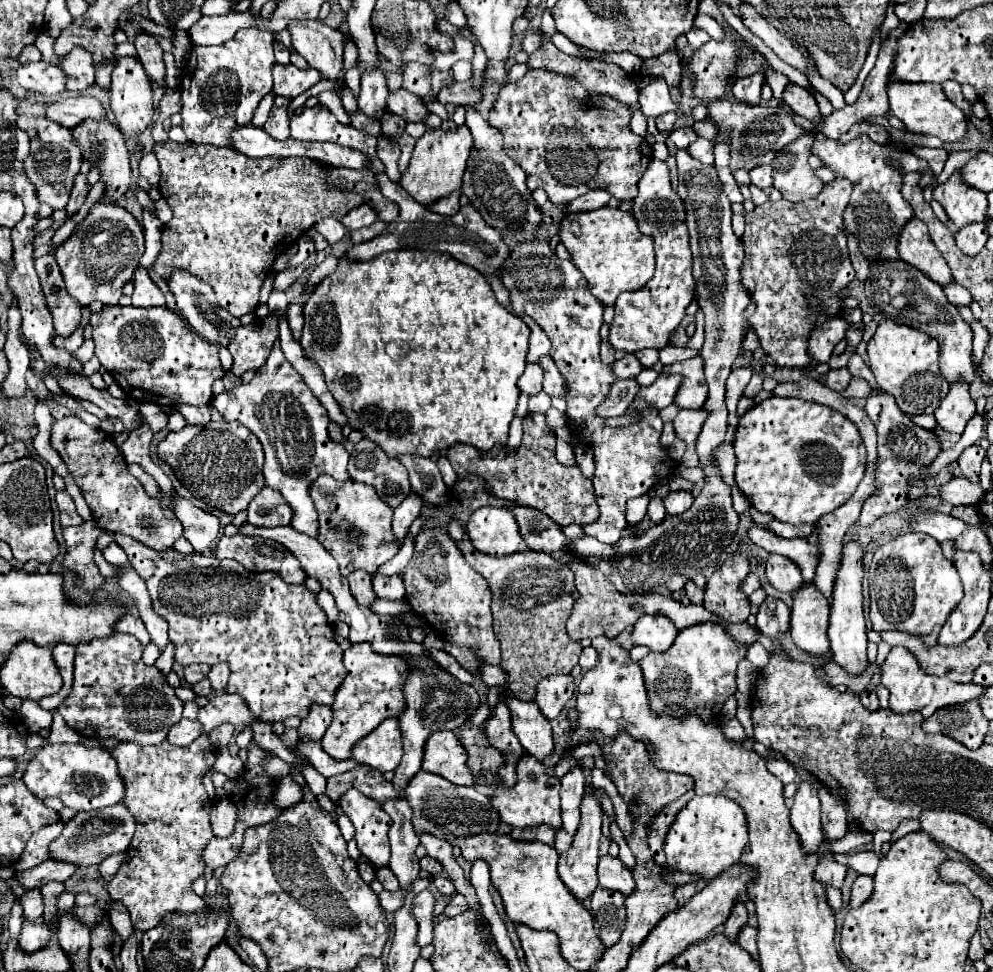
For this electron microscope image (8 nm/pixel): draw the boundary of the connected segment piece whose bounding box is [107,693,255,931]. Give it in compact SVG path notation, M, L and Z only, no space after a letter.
M223 693L215 695L209 699L205 707L201 707L201 723L203 723L203 733L197 737L191 745L187 747L177 747L171 745L169 741L163 741L161 745L137 745L135 741L123 741L115 749L111 749L111 757L117 761L121 779L125 781L127 793L123 803L127 809L133 811L133 817L137 821L137 829L133 835L133 841L127 849L127 863L119 867L115 877L109 883L109 899L119 901L127 907L133 927L137 931L147 931L161 923L169 913L209 913L211 907L203 901L203 897L195 895L191 889L193 881L203 875L205 863L201 859L201 853L207 845L207 839L211 839L211 823L209 823L209 813L211 813L211 799L201 783L203 773L207 767L215 763L215 749L211 749L209 741L209 731L221 723L236 723L236 726L245 727L251 725L255 717L249 713L247 705L241 701L241 697Z

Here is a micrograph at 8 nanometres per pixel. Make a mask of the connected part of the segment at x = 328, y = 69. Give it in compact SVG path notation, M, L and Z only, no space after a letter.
M321 21L291 23L289 31L295 51L303 55L309 67L317 69L323 79L335 81L335 93L341 95L345 89L345 79L341 74L344 65L343 33Z

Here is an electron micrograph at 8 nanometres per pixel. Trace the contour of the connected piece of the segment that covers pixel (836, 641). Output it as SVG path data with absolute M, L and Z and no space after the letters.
M857 539L843 545L841 565L835 577L833 593L831 593L831 617L829 617L829 641L833 651L833 661L839 663L847 673L861 675L867 669L867 629L863 619L863 595L861 595L861 581L863 581L863 549Z

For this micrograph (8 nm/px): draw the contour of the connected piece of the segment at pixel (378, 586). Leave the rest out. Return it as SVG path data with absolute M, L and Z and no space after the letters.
M373 575L373 589L381 599L403 599L405 587L399 575Z

